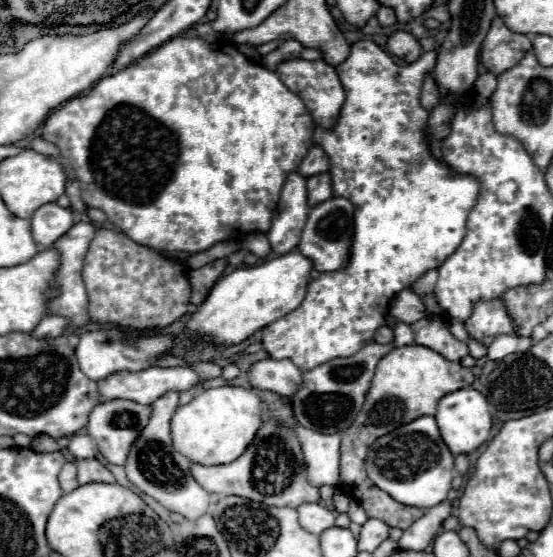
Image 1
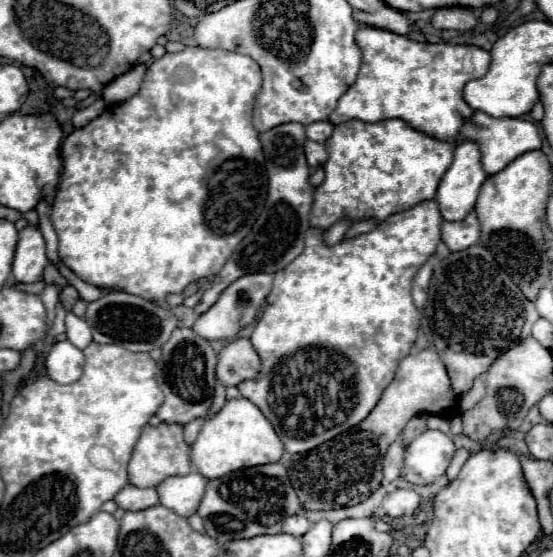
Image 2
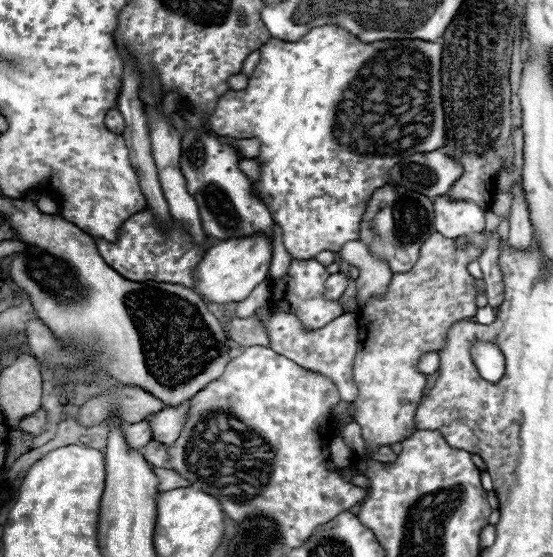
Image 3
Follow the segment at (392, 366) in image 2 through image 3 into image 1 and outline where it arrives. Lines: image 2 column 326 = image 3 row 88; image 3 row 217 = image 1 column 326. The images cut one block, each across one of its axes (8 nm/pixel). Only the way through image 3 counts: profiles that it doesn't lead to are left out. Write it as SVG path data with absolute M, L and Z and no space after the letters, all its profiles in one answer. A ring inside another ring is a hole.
M372 40L352 44L350 56L336 66L344 86L346 100L340 110L338 124L332 130L316 128L314 144L330 158L330 176L336 196L346 196L354 204L354 238L344 268L324 272L312 280L304 302L290 314L262 328L264 350L280 360L288 358L302 372L312 370L340 356L352 356L374 340L380 326L388 324L388 304L396 292L414 284L424 272L438 268L462 242L466 234L466 216L476 204L478 182L474 176L460 176L450 166L438 162L424 140L424 124L428 112L420 106L422 78L436 64L436 52L424 52L420 60L398 66Z

